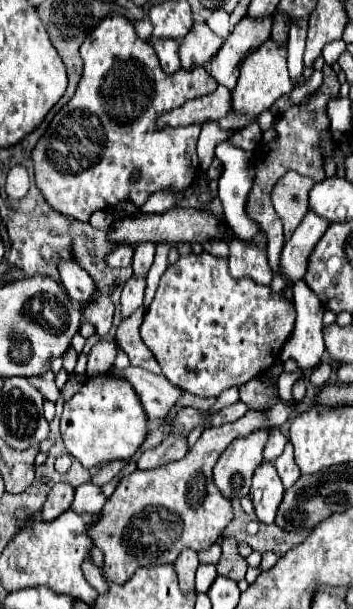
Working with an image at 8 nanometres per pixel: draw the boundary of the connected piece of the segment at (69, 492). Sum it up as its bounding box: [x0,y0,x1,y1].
[41,484,75,520]

